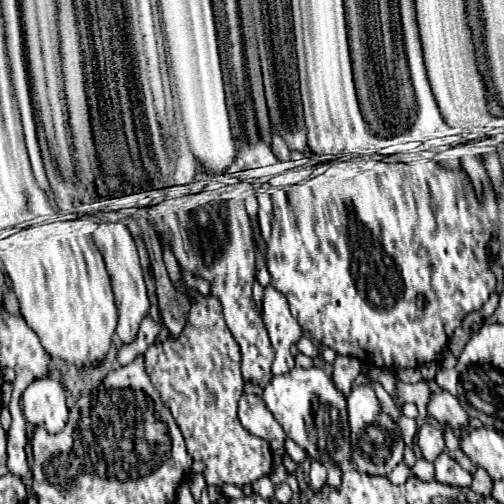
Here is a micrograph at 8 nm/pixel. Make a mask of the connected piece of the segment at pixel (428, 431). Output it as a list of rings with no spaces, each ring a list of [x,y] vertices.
[[[426,422],[418,430],[418,446],[422,450],[422,456],[428,462],[434,462],[446,448],[446,444],[444,444],[444,430],[440,426],[434,426],[432,422]]]

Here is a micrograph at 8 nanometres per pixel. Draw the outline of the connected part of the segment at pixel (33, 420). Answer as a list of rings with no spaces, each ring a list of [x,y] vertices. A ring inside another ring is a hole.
[[[50,376],[34,380],[22,394],[22,412],[28,424],[42,426],[50,434],[62,432],[68,422],[62,384]]]

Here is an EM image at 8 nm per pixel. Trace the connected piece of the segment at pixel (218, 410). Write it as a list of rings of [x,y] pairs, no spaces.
[[[192,290],[192,302],[190,302],[190,314],[186,320],[186,326],[182,334],[176,338],[168,338],[166,342],[156,342],[144,352],[144,364],[146,372],[154,384],[154,388],[160,392],[164,404],[170,408],[176,424],[180,426],[184,438],[186,438],[186,448],[194,460],[202,460],[206,464],[204,478],[206,484],[252,484],[260,476],[270,474],[272,470],[272,452],[266,440],[252,436],[248,430],[238,420],[236,406],[238,400],[244,392],[244,380],[240,374],[240,346],[232,338],[224,316],[222,316],[222,306],[220,300],[212,294],[202,296],[198,290]]]

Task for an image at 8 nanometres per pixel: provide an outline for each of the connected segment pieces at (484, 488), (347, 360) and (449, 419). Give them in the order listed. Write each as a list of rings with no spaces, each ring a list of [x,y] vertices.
[[[478,468],[472,478],[474,478],[474,482],[472,482],[470,488],[476,494],[480,494],[480,496],[490,496],[492,494],[492,480],[490,480],[490,476],[482,468]]]
[[[336,356],[334,366],[332,366],[332,380],[336,384],[336,388],[348,396],[350,394],[350,386],[354,382],[354,378],[362,372],[362,364],[352,358],[352,356]]]
[[[432,392],[428,402],[428,414],[438,422],[448,424],[452,430],[462,430],[468,426],[468,414],[460,408],[458,400],[450,392]]]

